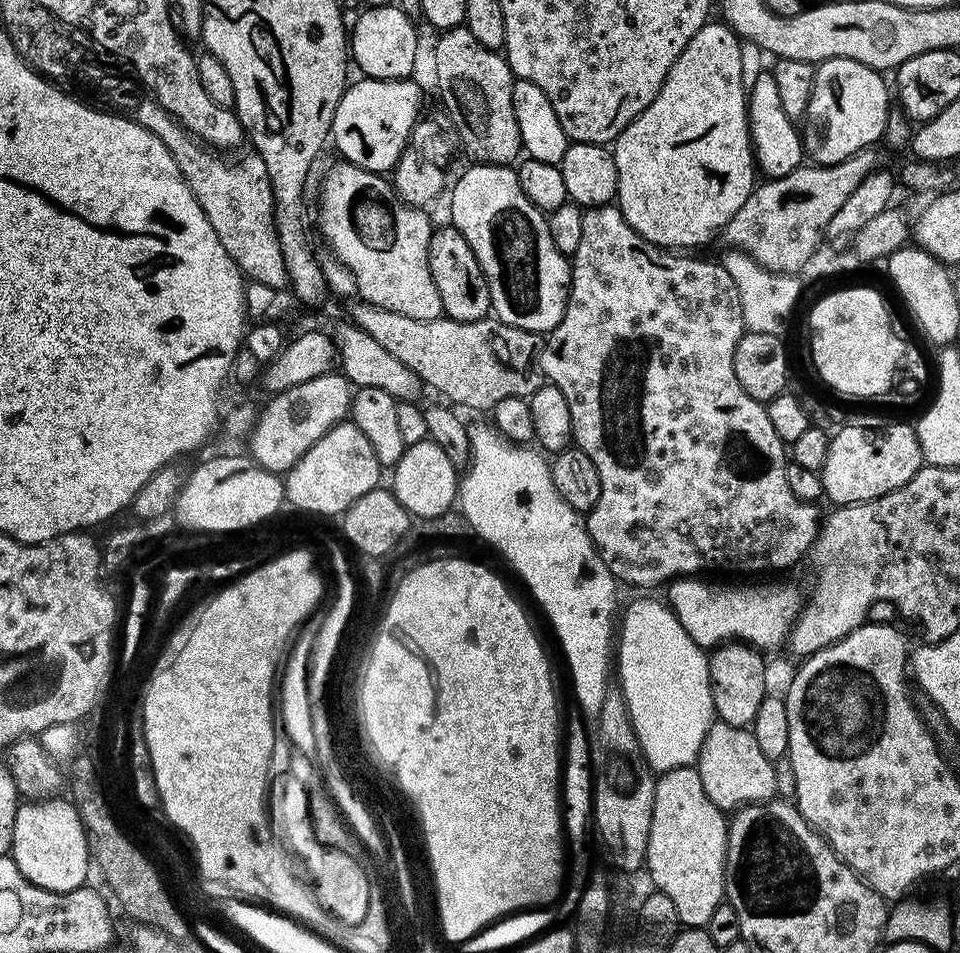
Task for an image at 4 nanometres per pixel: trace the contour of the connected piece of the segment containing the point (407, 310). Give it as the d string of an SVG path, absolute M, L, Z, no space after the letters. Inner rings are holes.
M339 163L325 174L324 185L320 188L320 232L342 263L348 264L352 260L348 272L360 291L359 299L363 303L373 304L375 308L385 308L394 314L406 314L406 318L441 319L444 307L428 265L428 247L434 224L428 221L427 211L403 202L397 203L397 208L392 208L388 201L390 184L383 175L367 172L356 164Z

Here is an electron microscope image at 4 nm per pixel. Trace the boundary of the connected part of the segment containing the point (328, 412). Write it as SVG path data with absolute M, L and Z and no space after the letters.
M333 370L318 378L310 378L310 382L302 382L285 392L275 393L269 399L272 401L264 409L259 409L256 422L247 437L247 451L251 459L268 472L287 474L298 458L302 458L302 454L306 454L306 450L310 450L310 446L322 438L322 434L349 419L353 391L347 377Z

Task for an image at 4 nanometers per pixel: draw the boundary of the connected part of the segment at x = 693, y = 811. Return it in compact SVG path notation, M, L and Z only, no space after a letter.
M695 767L687 768L671 768L669 772L661 772L656 776L656 793L654 794L654 810L650 818L650 838L648 839L648 854L646 857L646 872L652 875L652 880L656 883L655 887L662 894L666 894L666 898L670 898L670 902L674 906L674 910L678 914L681 925L684 928L704 928L712 920L712 915L716 912L716 907L722 904L725 899L724 894L724 855L726 854L726 846L728 845L728 826L726 823L725 813L721 812L718 806L714 806L714 802L710 802L710 798L706 798L706 790L702 790L702 778L698 778Z

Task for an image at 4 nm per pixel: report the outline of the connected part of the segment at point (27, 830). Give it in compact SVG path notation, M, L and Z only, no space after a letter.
M60 799L24 802L17 807L10 855L34 886L51 892L73 892L89 883L87 834L72 800Z

